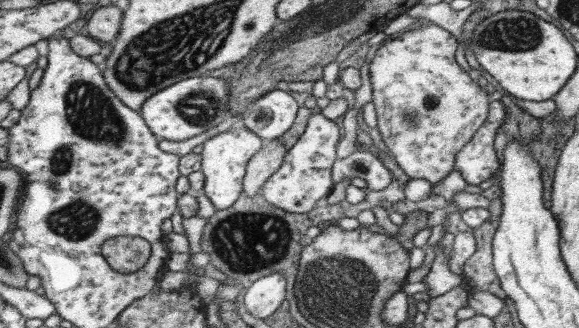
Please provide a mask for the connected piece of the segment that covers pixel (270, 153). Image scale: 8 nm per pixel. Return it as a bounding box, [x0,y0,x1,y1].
[241,137,287,197]

